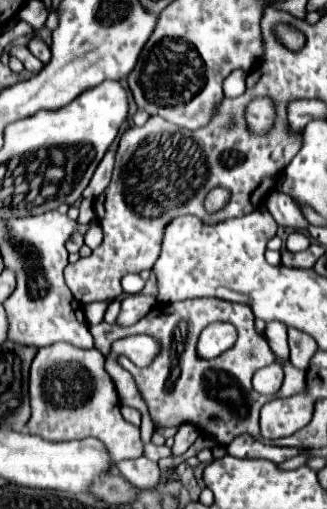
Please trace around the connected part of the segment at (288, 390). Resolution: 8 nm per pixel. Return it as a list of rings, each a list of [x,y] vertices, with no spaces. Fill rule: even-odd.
[[[284,362],[282,368],[284,368],[286,380],[284,380],[284,384],[282,384],[282,388],[280,388],[280,392],[276,396],[292,396],[292,394],[302,392],[304,386],[306,386],[304,370],[296,370],[296,366],[292,366],[290,362]]]

